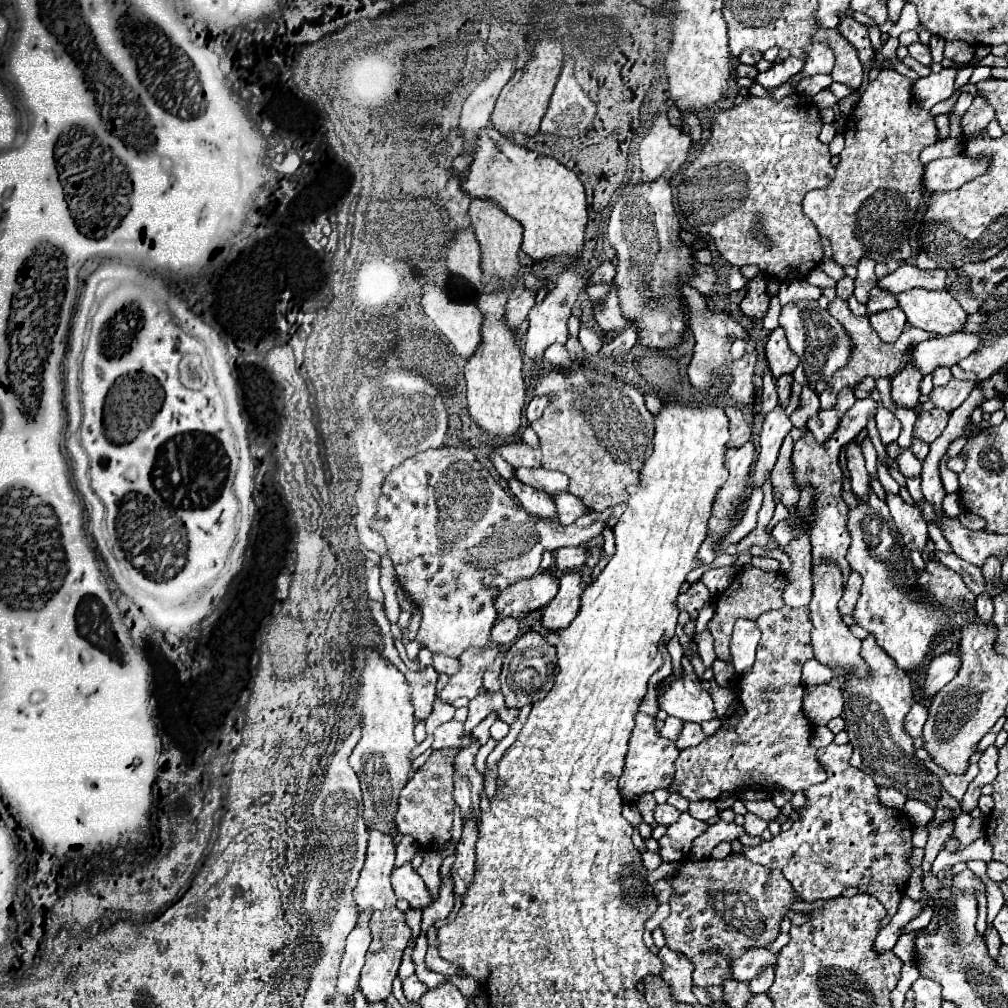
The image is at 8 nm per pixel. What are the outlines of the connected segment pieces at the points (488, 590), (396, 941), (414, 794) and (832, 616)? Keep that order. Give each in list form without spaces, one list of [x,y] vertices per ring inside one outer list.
[[[446,445],[410,457],[388,473],[378,497],[376,527],[372,529],[386,541],[388,557],[394,563],[400,587],[422,611],[422,623],[416,639],[424,641],[426,649],[456,659],[466,649],[488,645],[490,629],[496,621],[494,601],[500,591],[516,581],[536,575],[540,571],[544,551],[588,543],[602,533],[604,523],[614,527],[616,513],[622,513],[622,509],[616,507],[602,513],[592,511],[566,527],[560,525],[558,519],[532,517],[532,513],[514,503],[514,497],[492,479],[470,449]]]
[[[370,829],[370,839],[368,839],[368,853],[366,853],[366,865],[360,873],[358,887],[354,889],[354,901],[360,911],[372,907],[372,919],[370,919],[370,929],[372,929],[372,945],[366,953],[366,965],[360,975],[360,987],[362,993],[370,1001],[384,1001],[392,993],[392,981],[398,973],[402,953],[410,941],[410,927],[404,923],[404,913],[396,909],[396,895],[390,885],[390,873],[394,869],[394,837],[380,833],[376,829]]]
[[[448,747],[432,751],[428,761],[412,773],[406,787],[400,793],[400,805],[396,813],[396,827],[404,835],[412,835],[422,849],[440,849],[450,841],[452,827],[452,775],[454,775],[454,755],[458,751]]]
[[[822,561],[818,567],[812,565],[812,583],[814,583],[814,597],[808,605],[810,609],[810,623],[812,623],[812,647],[814,655],[820,663],[828,665],[830,669],[838,669],[840,673],[852,671],[856,677],[866,679],[868,667],[864,665],[864,659],[860,657],[860,639],[856,639],[848,625],[840,619],[838,613],[838,601],[842,597],[842,573],[840,567],[834,561]]]

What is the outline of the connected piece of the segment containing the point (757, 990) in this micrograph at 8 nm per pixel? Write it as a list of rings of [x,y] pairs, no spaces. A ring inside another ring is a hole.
[[[769,966],[768,969],[764,969],[764,971],[749,982],[750,991],[754,995],[768,992],[769,988],[773,984],[774,976],[773,966]]]

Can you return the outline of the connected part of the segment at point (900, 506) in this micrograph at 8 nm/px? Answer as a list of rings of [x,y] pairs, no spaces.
[[[886,493],[886,503],[890,507],[890,515],[900,531],[900,537],[904,545],[910,551],[922,551],[926,547],[928,531],[926,531],[926,521],[922,519],[920,511],[912,505],[906,505],[900,495]]]

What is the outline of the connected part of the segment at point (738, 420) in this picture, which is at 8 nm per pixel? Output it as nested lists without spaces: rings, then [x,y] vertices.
[[[726,407],[726,415],[730,419],[730,443],[728,447],[742,447],[746,441],[750,441],[752,427],[748,425],[744,413],[738,407]]]

